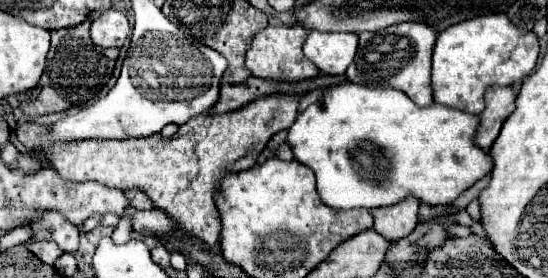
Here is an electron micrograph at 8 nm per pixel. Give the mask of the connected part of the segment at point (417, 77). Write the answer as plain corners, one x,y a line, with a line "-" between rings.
402,22
378,32
362,32
360,46
356,52
354,62
346,70
346,78
354,84
368,86
368,88
398,88
410,96
418,106
430,106
432,100
432,82
430,82
430,68
432,68
432,50
436,42
436,30
418,24
418,22

